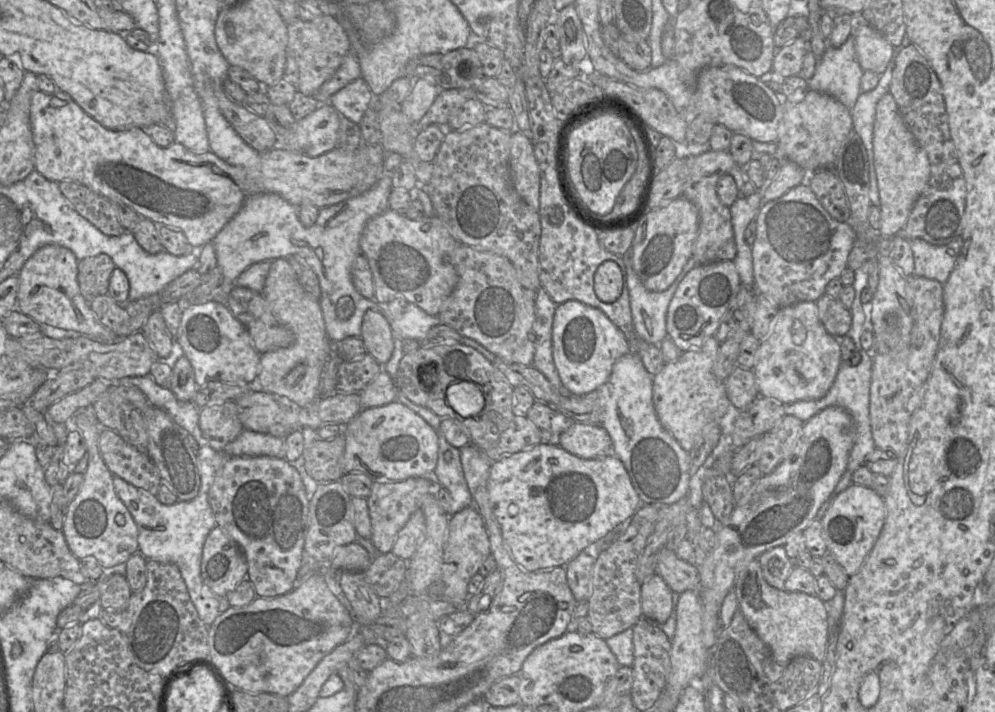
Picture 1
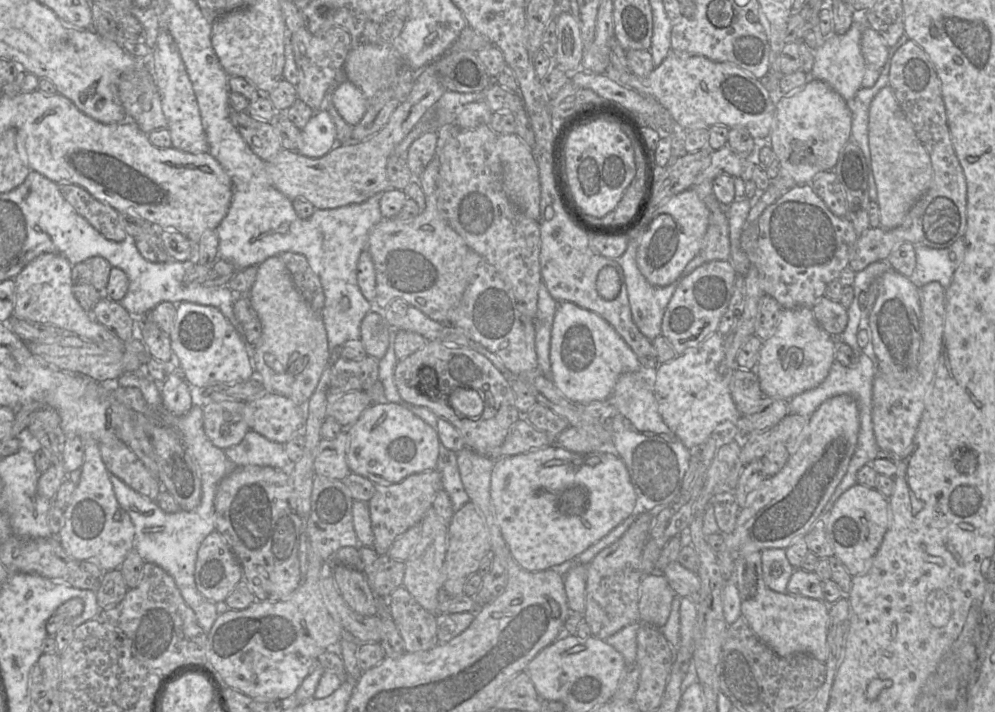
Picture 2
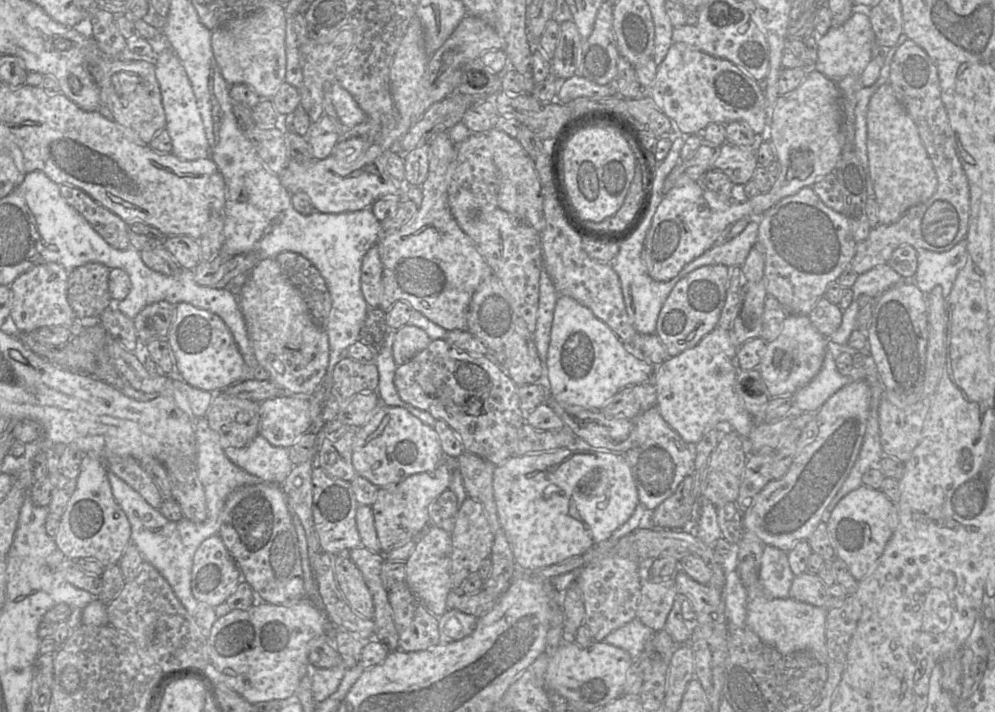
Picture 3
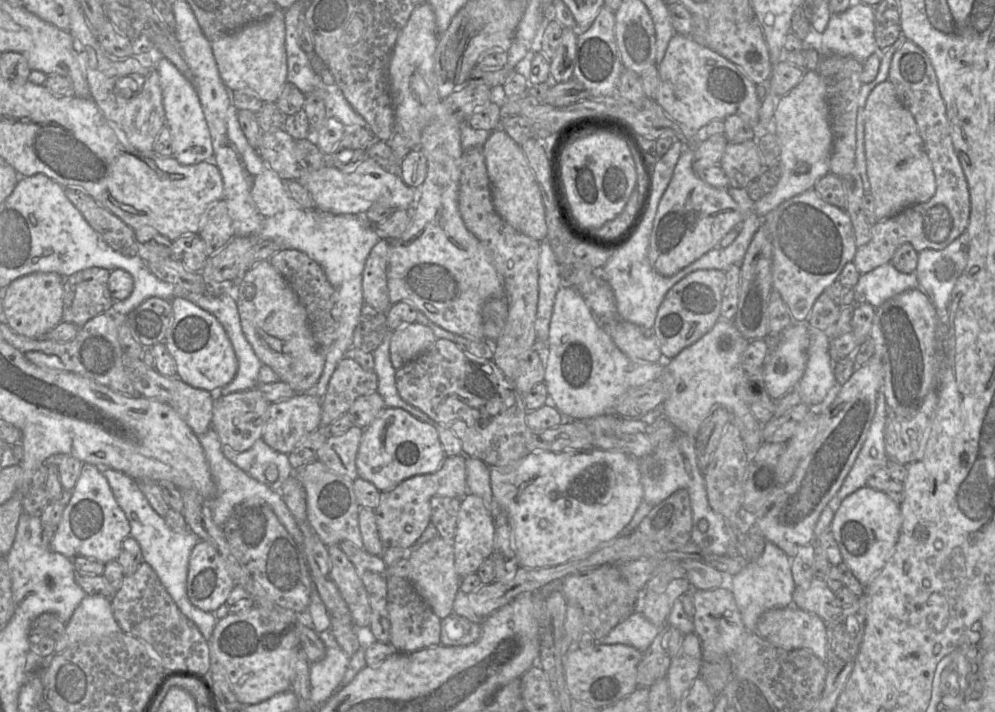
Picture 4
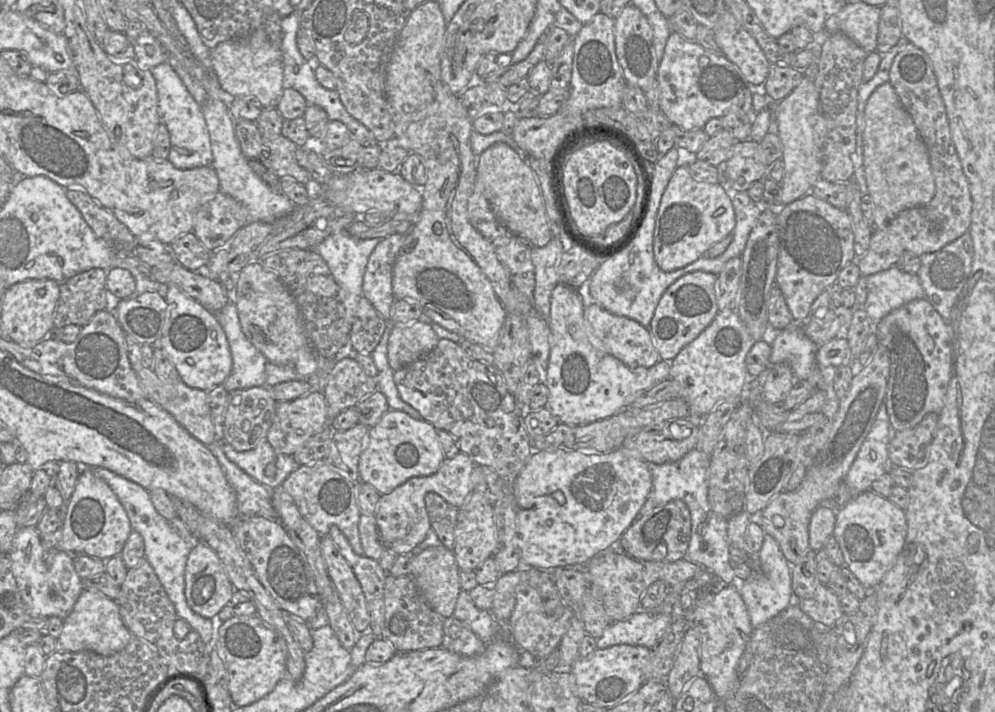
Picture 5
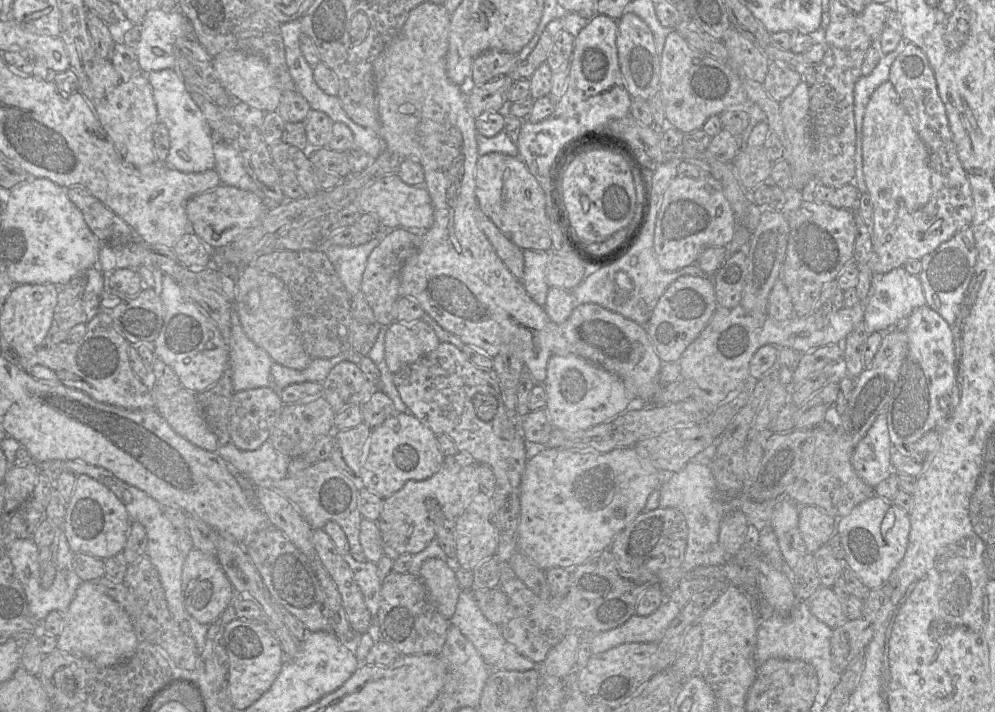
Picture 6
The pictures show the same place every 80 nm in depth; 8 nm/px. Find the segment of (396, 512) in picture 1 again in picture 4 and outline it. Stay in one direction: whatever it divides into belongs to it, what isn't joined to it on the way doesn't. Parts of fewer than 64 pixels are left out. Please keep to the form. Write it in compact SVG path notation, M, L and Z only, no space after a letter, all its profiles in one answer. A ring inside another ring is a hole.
M449 456L439 469L431 474L420 474L408 478L395 488L380 493L379 504L374 509L380 540L387 548L411 550L431 523L430 499L434 496L462 499L468 493L466 482L466 456Z

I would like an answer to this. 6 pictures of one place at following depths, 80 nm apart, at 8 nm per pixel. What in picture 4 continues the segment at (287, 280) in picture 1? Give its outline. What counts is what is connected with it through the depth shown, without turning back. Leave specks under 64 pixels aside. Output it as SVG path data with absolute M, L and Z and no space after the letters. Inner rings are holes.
M269 260L240 277L236 302L242 330L263 365L271 367L296 393L313 392L324 369L325 354L313 337L298 295Z

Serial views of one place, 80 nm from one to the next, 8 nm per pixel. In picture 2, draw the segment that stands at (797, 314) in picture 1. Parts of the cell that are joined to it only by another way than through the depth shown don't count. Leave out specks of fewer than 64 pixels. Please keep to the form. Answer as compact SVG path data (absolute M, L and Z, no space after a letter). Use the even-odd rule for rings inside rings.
M812 308L782 309L774 334L763 341L755 371L766 397L790 400L816 388L828 376L836 357L835 339L817 322Z

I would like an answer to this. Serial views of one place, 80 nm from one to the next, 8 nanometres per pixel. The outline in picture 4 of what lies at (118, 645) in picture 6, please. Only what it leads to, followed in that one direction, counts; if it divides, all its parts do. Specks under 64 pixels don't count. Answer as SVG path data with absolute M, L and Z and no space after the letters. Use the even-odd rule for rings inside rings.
M86 595L65 624L63 636L56 641L55 653L90 639L101 639L122 632L116 622L111 599Z

